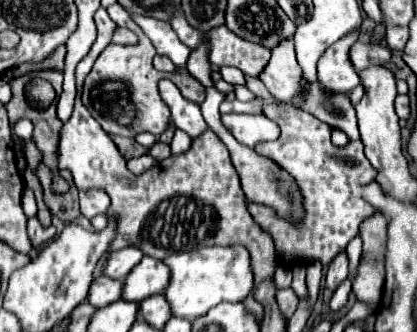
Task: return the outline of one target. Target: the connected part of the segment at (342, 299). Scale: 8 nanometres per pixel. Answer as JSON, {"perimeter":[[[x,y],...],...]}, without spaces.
{"perimeter":[[[346,279],[332,295],[332,301],[330,301],[330,309],[332,311],[340,311],[342,307],[346,307],[348,303],[348,297],[350,297],[350,291],[352,291],[352,283]]]}

